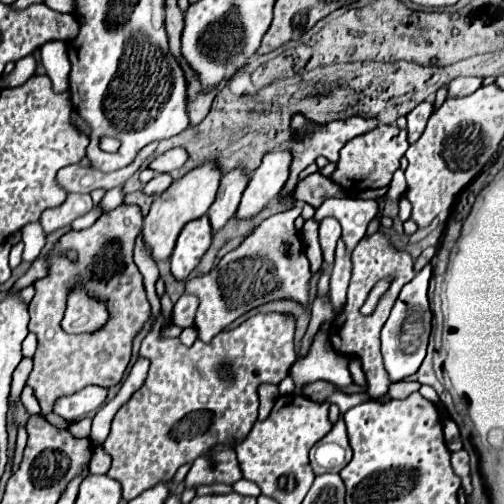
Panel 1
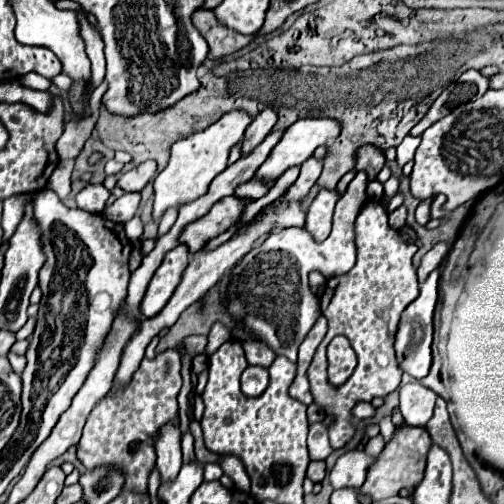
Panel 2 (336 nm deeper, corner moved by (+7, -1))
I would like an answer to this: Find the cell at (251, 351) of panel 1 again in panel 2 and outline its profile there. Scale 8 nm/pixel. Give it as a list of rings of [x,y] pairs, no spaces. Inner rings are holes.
[[[167,348],[159,352],[153,360],[143,358],[129,386],[107,394],[89,414],[87,424],[83,428],[83,436],[77,444],[77,456],[85,464],[85,468],[119,468],[125,474],[125,484],[121,490],[147,494],[147,482],[151,470],[155,468],[155,442],[159,438],[159,430],[169,422],[179,424],[177,394],[181,386],[181,358],[177,350]]]

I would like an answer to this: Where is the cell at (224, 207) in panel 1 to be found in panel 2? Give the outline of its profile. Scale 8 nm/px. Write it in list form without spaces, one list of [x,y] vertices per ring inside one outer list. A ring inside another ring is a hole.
[[[265,108],[263,112],[259,112],[253,118],[249,128],[245,130],[245,138],[243,138],[243,144],[241,144],[241,156],[249,154],[249,150],[255,150],[265,140],[265,136],[271,132],[275,120],[277,120],[277,114],[271,108]]]

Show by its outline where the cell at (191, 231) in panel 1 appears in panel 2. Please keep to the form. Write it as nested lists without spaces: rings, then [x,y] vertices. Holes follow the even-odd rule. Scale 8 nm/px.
[[[179,244],[171,252],[165,254],[165,260],[161,262],[155,276],[151,278],[147,294],[141,302],[143,316],[147,316],[147,318],[155,316],[169,302],[171,294],[175,292],[185,268],[187,268],[187,256],[189,256],[189,248],[185,244]]]

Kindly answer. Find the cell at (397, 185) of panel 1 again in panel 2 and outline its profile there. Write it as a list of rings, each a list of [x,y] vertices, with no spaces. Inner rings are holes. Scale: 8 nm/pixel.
[[[405,136],[403,142],[397,146],[397,164],[403,168],[409,160],[413,160],[413,154],[419,146],[421,138],[415,138],[415,136]]]

